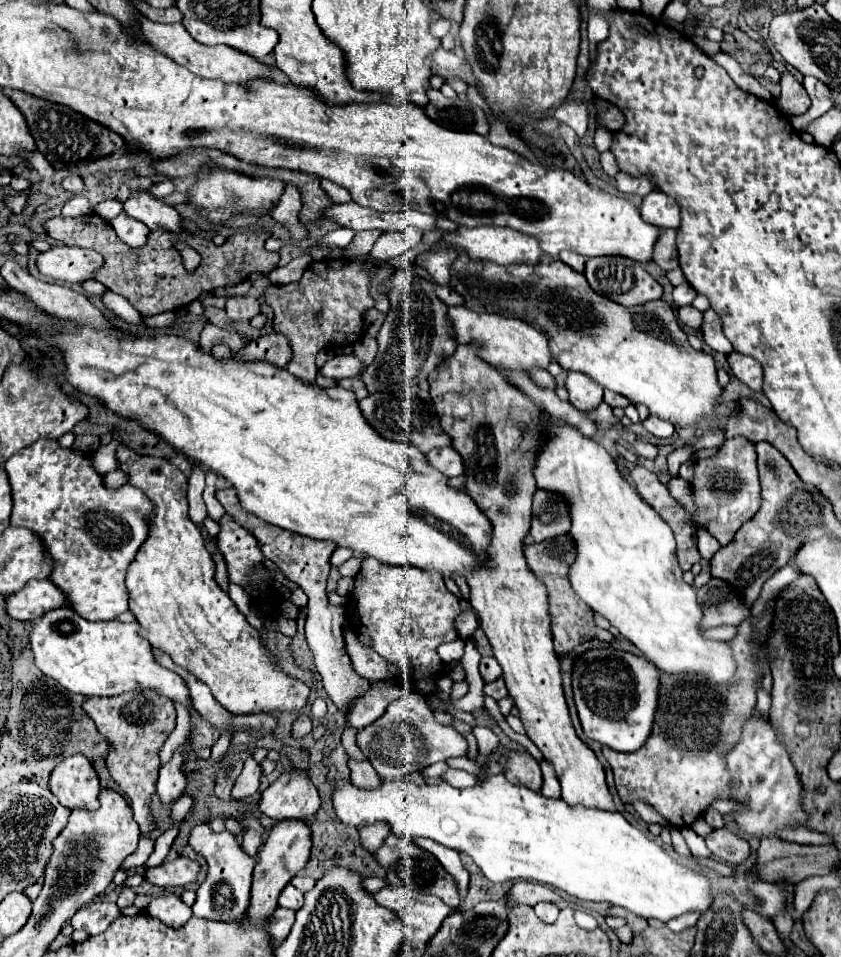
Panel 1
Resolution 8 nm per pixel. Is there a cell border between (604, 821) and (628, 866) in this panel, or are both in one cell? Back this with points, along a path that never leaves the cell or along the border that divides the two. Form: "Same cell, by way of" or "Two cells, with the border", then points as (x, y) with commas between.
Same cell, by way of (607, 844)

